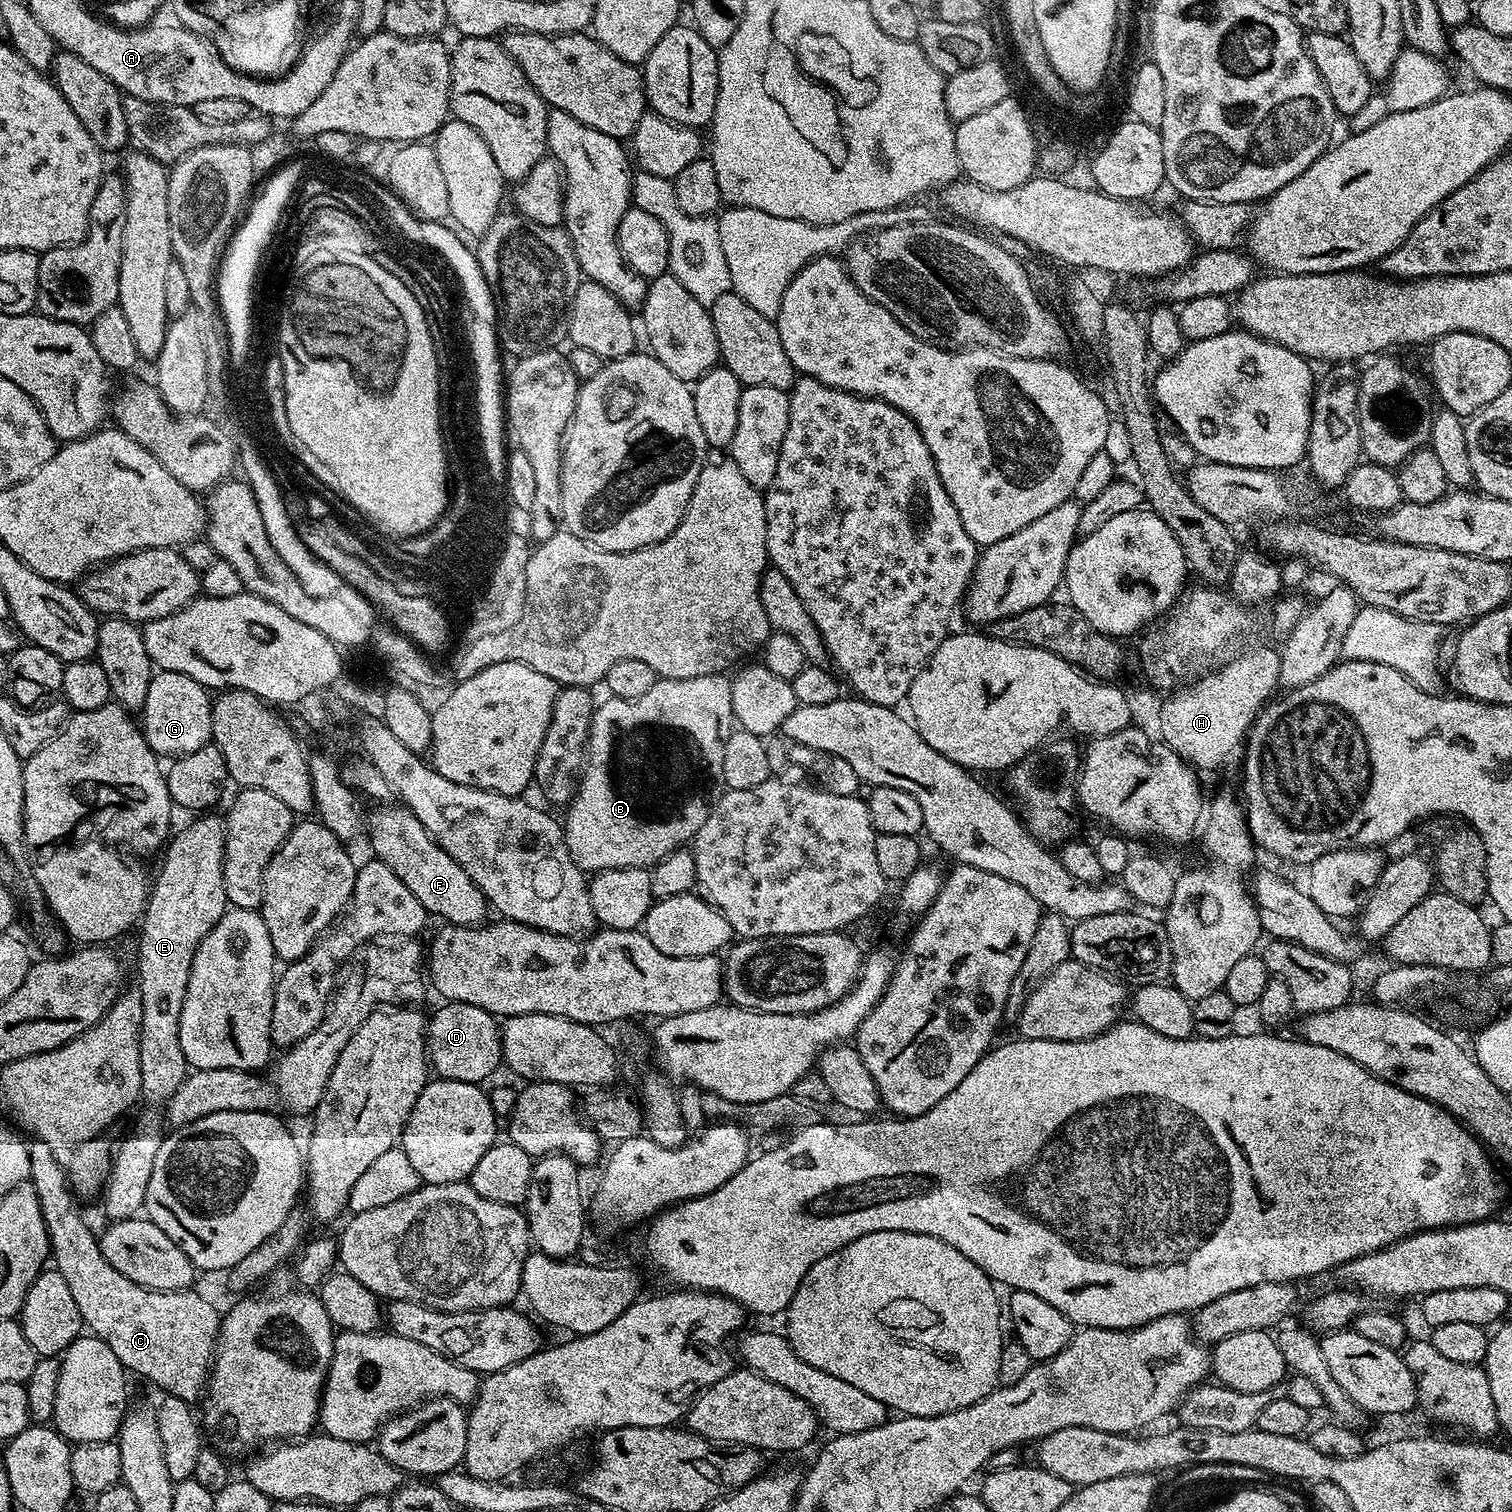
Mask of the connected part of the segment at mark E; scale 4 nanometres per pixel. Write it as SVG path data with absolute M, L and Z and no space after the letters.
M200 814L189 828L173 835L163 849L164 861L160 873L151 881L148 902L144 914L138 921L140 945L136 948L136 972L140 975L138 991L142 998L142 1026L138 1046L138 1066L142 1070L140 1095L152 1104L167 1105L168 1099L182 1086L188 1077L190 1065L186 1054L182 1054L182 1042L178 1042L178 1018L182 1012L182 998L186 994L186 982L190 976L190 962L194 960L194 950L214 928L218 918L228 911L224 885L224 821L218 815Z

